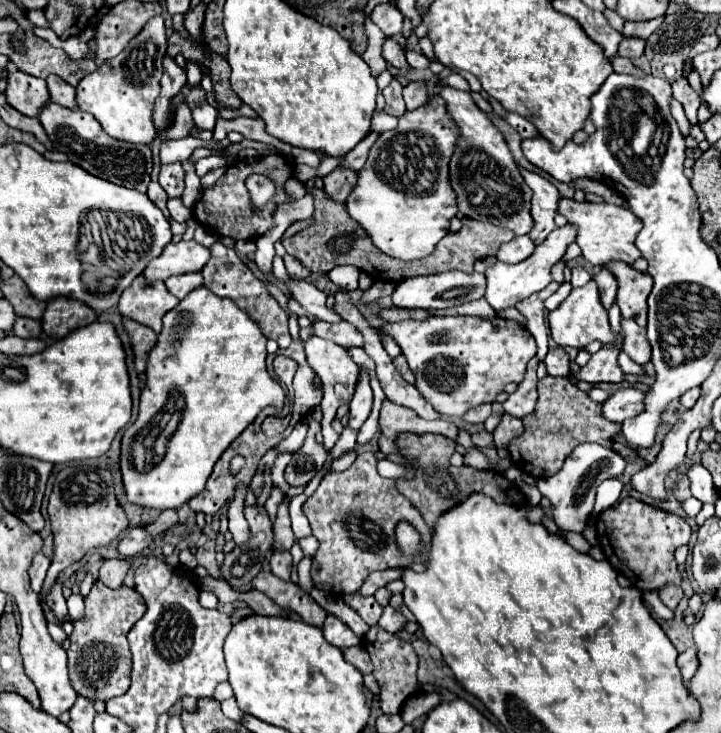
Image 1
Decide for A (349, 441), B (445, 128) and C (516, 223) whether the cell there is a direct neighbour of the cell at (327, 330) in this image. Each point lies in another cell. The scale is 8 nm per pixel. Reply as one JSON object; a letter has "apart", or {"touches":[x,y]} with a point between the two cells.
{"A":"apart","B":"apart","C":"apart"}

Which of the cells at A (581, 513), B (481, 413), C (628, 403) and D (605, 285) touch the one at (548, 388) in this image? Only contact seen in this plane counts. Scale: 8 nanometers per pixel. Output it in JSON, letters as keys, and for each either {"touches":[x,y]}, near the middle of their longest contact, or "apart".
{"A":{"touches":[570,453]},"B":"apart","C":{"touches":[605,417]},"D":"apart"}

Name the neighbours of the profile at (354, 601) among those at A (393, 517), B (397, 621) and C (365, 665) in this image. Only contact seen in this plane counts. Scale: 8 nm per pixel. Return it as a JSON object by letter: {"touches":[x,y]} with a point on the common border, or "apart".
{"A":{"touches":[350,593]},"B":{"touches":[380,615]},"C":"apart"}

